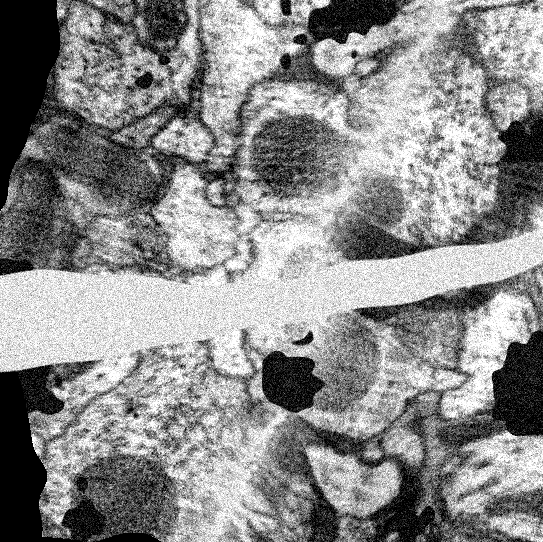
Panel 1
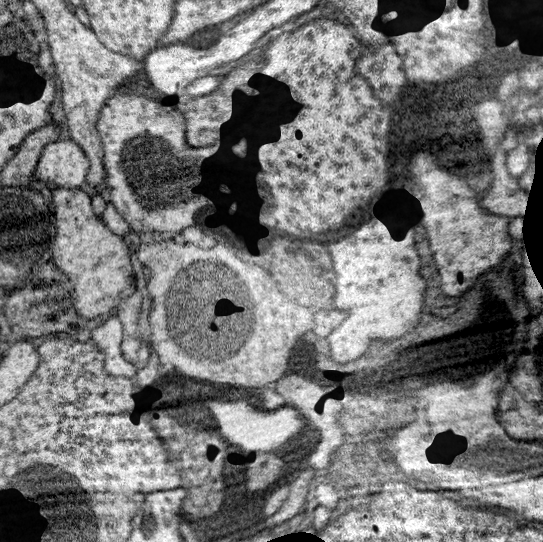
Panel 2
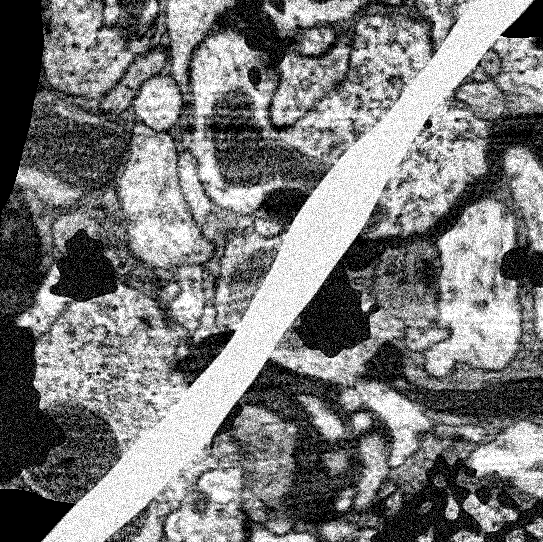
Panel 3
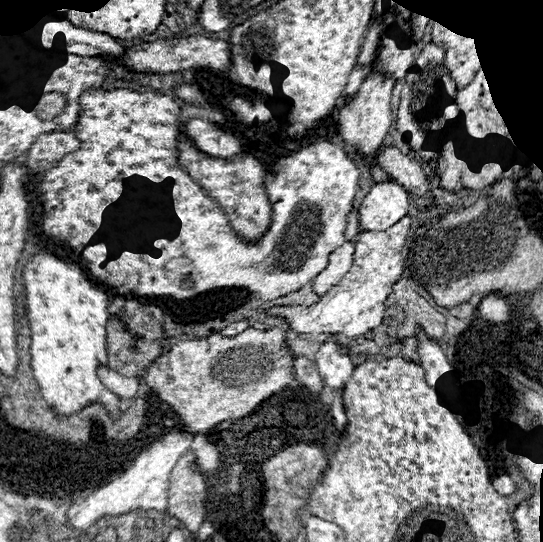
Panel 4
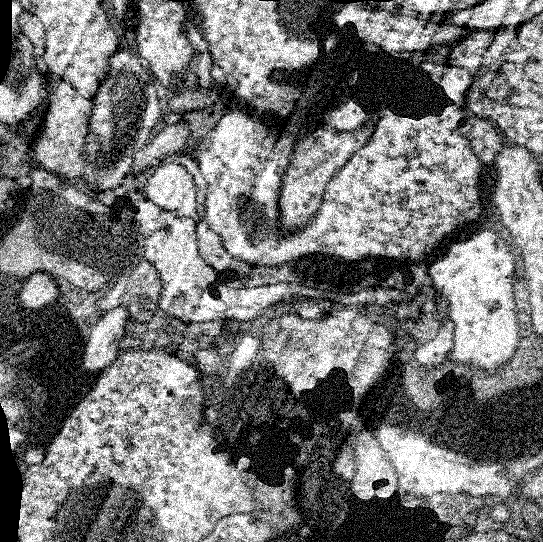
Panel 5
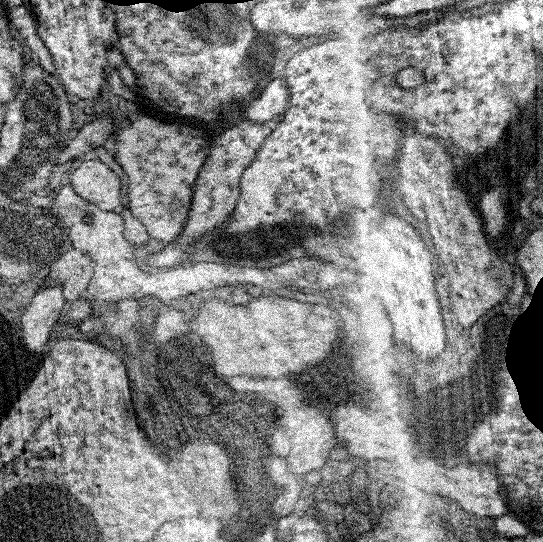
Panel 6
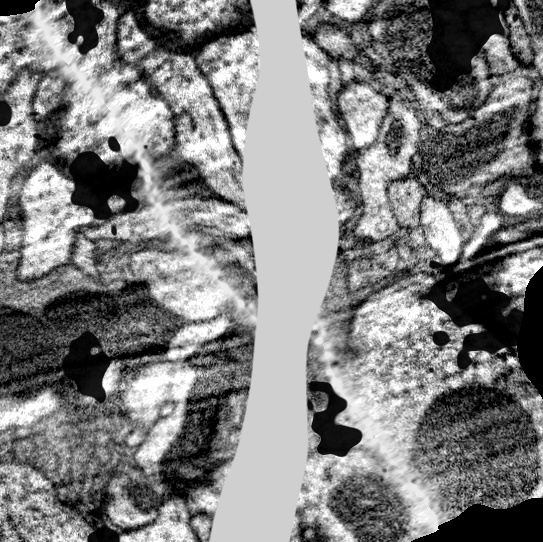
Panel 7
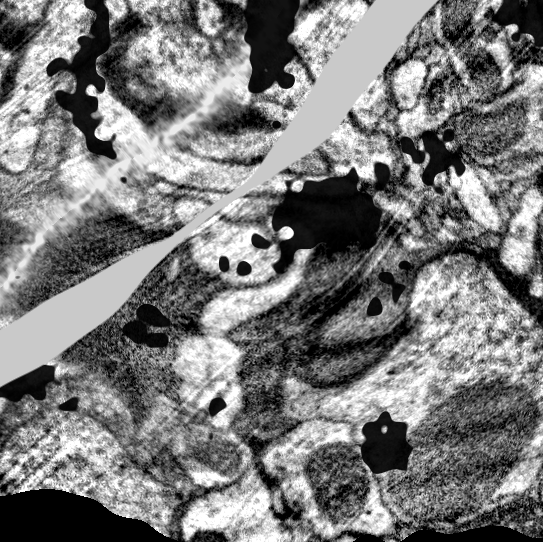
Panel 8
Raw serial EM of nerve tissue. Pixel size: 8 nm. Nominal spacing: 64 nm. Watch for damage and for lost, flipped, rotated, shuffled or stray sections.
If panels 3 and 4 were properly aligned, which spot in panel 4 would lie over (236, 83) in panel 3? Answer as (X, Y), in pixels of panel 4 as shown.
(305, 191)

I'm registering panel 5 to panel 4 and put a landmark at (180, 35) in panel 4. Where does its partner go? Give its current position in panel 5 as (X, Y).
(372, 8)

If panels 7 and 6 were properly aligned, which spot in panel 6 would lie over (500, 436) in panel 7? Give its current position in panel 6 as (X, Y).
(21, 533)

